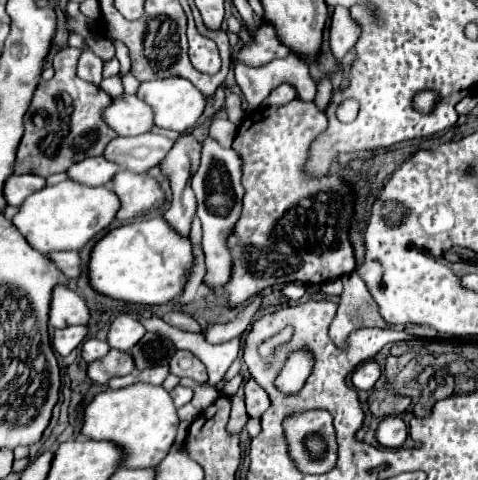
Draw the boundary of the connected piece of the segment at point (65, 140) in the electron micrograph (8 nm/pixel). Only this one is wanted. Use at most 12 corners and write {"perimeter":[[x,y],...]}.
{"perimeter":[[82,49],[54,55],[24,115],[18,175],[50,177],[118,137],[112,99],[76,75]]}

